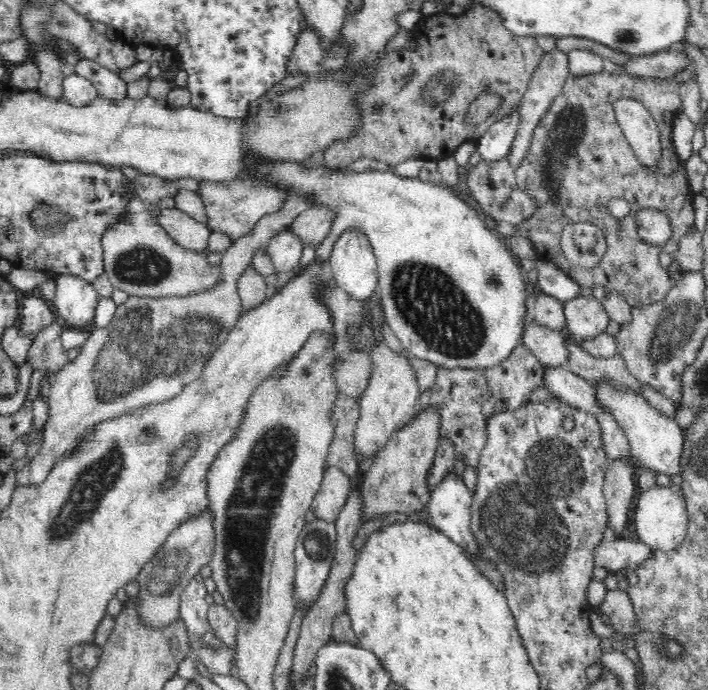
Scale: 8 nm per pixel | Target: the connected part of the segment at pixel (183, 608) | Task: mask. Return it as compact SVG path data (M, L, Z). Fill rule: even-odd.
M196 573L184 588L181 596L180 614L184 626L192 633L200 635L204 641L221 648L224 646L209 629L206 620L206 611L209 605L206 603L206 587L200 573Z

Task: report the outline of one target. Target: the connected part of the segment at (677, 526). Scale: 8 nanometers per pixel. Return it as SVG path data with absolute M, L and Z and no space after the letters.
M650 486L649 490L637 492L634 496L632 522L638 540L646 546L669 551L684 540L689 525L689 515L683 498L666 486Z

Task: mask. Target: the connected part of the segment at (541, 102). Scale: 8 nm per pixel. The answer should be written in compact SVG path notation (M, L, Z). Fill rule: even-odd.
M558 48L548 50L548 52L543 51L540 64L538 64L538 68L536 69L536 72L534 72L532 82L530 82L521 98L521 100L524 101L524 108L522 108L520 125L516 137L513 140L513 147L507 154L507 158L514 168L527 149L529 138L531 137L537 120L545 113L545 110L549 107L550 101L561 91L563 84L566 82L566 75L567 56L565 53Z

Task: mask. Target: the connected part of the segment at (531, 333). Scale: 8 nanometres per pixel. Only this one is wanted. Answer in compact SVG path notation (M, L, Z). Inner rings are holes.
M526 320L526 332L523 345L549 370L567 369L571 358L571 349L565 332L538 328L533 322Z

